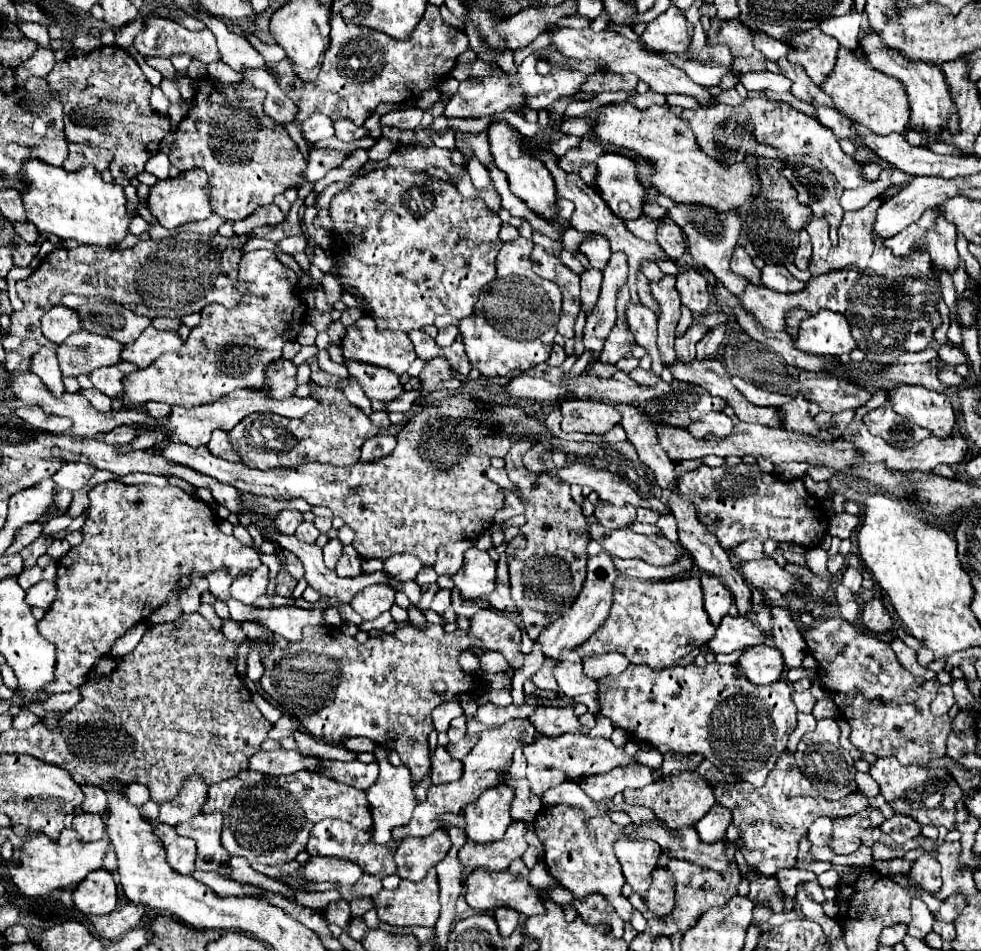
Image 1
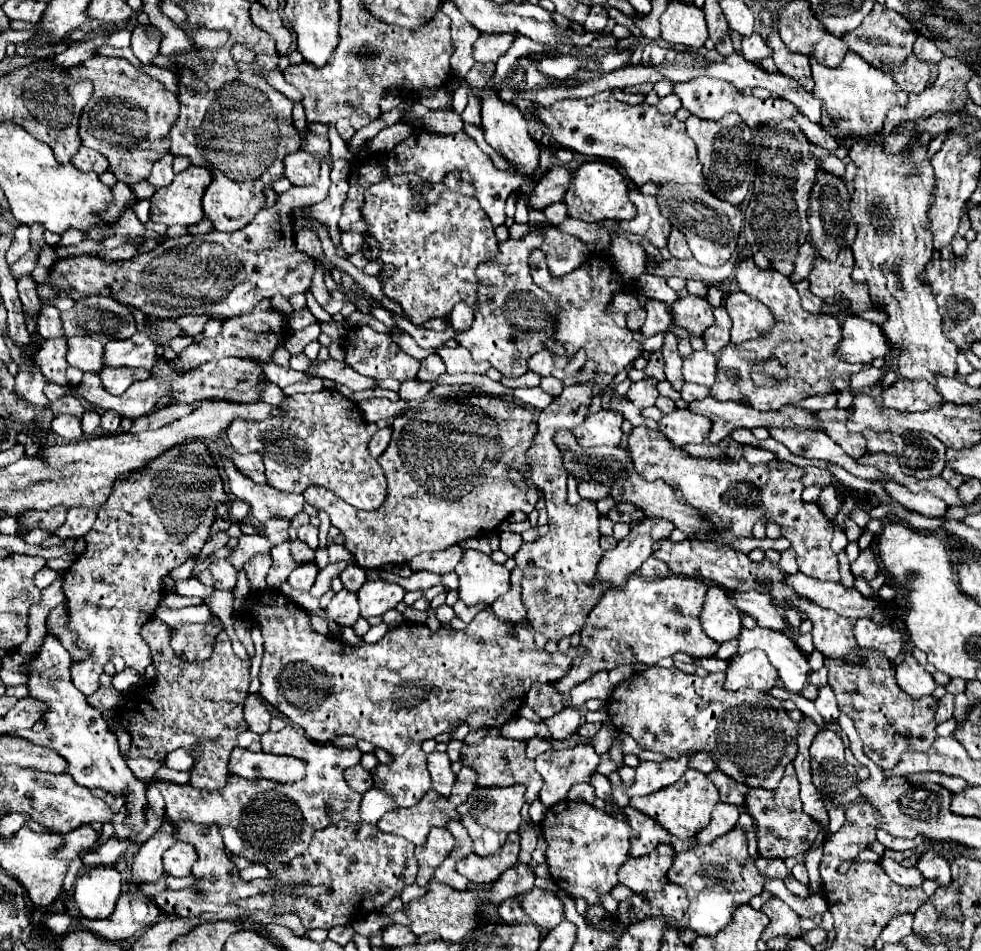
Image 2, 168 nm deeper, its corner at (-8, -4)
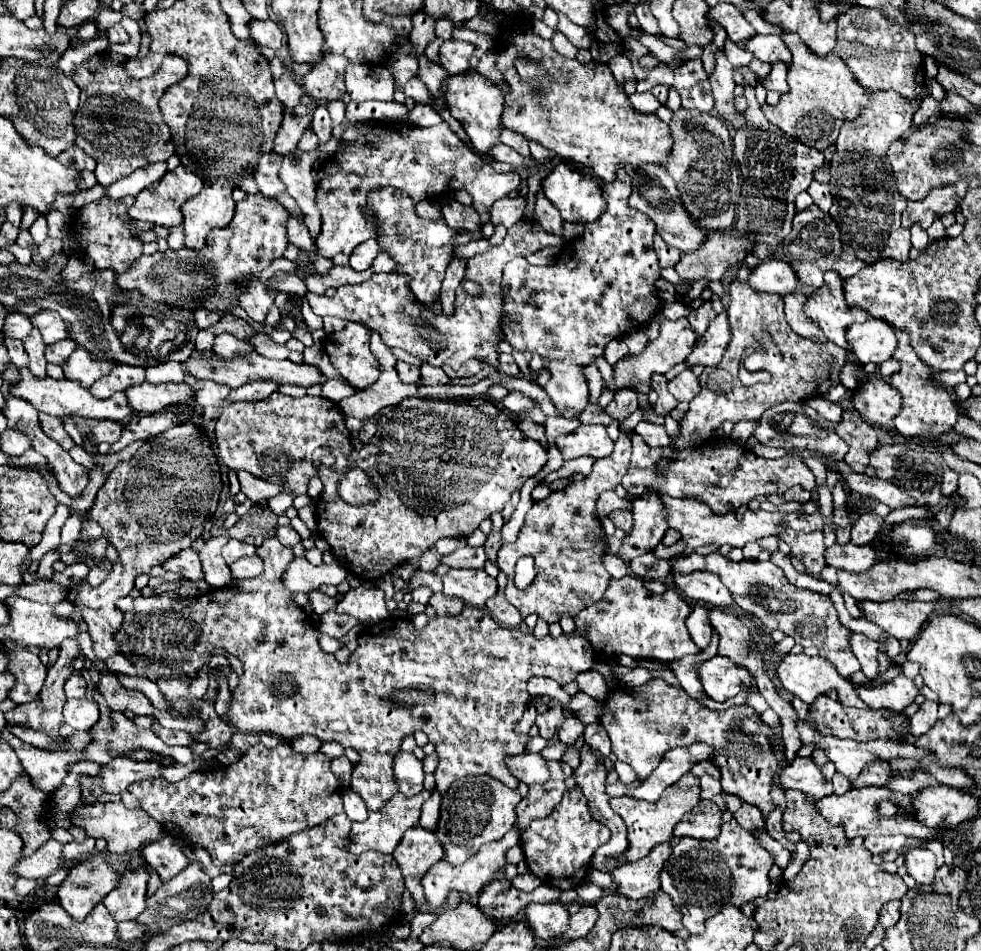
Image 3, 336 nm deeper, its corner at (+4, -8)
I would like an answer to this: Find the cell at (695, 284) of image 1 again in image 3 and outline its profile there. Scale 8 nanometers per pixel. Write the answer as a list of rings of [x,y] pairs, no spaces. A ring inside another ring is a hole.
[[[656,314],[654,320],[660,324],[660,336],[652,342],[646,344],[644,352],[638,354],[638,356],[626,356],[624,360],[620,360],[616,366],[614,366],[614,380],[612,382],[606,382],[608,388],[614,388],[614,390],[620,390],[620,388],[630,388],[638,382],[644,382],[644,384],[650,384],[650,376],[654,372],[660,372],[660,374],[666,374],[674,364],[678,362],[684,362],[688,358],[688,354],[692,352],[692,344],[696,342],[696,334],[692,332],[690,324],[688,324],[688,318],[680,318],[680,320],[668,320],[664,314]]]

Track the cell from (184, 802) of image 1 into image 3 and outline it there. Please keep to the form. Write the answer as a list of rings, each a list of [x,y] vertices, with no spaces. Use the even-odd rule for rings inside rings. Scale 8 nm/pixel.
[[[136,866],[122,874],[116,890],[104,898],[104,906],[112,910],[118,922],[132,920],[146,908],[146,884],[148,884],[148,866]]]

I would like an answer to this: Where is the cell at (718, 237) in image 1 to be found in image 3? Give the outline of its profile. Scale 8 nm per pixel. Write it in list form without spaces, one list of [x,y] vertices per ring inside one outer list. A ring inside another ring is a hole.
[[[640,166],[636,170],[636,176],[632,178],[632,196],[630,206],[644,212],[648,218],[654,220],[656,232],[664,238],[664,242],[680,252],[696,252],[704,246],[706,238],[712,234],[712,230],[698,226],[698,218],[694,218],[680,200],[680,190],[670,174],[662,166]]]

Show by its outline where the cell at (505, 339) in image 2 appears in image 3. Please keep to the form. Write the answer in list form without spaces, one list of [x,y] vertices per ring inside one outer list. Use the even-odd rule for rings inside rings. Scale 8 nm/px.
[[[524,218],[516,222],[512,228],[508,228],[506,238],[486,250],[484,254],[476,254],[468,258],[466,264],[466,280],[472,280],[480,286],[480,294],[472,296],[464,288],[456,290],[456,312],[452,318],[434,316],[430,310],[420,310],[412,298],[408,298],[408,290],[404,290],[404,278],[400,274],[374,274],[370,280],[354,286],[338,286],[336,294],[332,298],[318,296],[312,292],[306,292],[306,300],[310,308],[318,316],[338,316],[352,322],[366,322],[372,330],[376,330],[382,336],[382,342],[386,346],[404,348],[406,352],[418,356],[420,360],[442,366],[450,364],[454,370],[462,366],[462,362],[470,358],[478,358],[484,364],[498,368],[498,344],[504,340],[504,290],[502,290],[502,268],[514,258],[514,256],[530,256],[536,250],[542,250],[546,246],[560,248],[562,240],[550,232],[546,232],[536,220]]]

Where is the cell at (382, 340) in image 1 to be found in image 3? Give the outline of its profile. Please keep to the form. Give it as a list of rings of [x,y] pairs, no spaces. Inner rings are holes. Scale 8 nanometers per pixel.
[[[348,322],[344,330],[328,334],[324,348],[332,366],[356,388],[368,388],[382,372],[380,362],[370,350],[368,330],[362,324]]]

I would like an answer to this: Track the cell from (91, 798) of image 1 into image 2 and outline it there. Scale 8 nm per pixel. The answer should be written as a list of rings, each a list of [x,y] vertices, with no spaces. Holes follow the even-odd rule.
[[[94,788],[92,790],[92,794],[94,796],[98,796],[98,798],[102,798],[114,812],[118,812],[122,806],[124,806],[124,798],[116,798],[116,796],[112,796],[112,794],[108,794],[108,792],[104,792],[104,790],[100,790],[100,788]]]

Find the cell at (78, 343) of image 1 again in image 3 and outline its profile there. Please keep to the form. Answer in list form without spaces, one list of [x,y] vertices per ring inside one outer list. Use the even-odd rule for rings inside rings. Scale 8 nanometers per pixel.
[[[66,338],[66,340],[60,340],[60,342],[56,342],[56,344],[50,344],[48,348],[46,348],[46,360],[50,362],[50,364],[60,364],[60,366],[64,366],[66,362],[68,362],[68,358],[70,358],[70,354],[76,350],[76,342],[74,340],[70,340],[70,338]]]

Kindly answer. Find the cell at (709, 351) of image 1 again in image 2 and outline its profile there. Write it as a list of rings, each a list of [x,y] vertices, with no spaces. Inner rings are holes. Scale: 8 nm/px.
[[[722,306],[714,308],[714,324],[702,336],[706,342],[706,350],[720,354],[720,350],[730,342],[730,328],[732,320],[728,318],[728,312]]]

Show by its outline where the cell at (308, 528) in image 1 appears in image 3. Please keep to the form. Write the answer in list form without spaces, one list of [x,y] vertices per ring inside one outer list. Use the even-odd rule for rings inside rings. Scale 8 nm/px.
[[[278,526],[276,538],[280,540],[280,544],[284,544],[288,548],[292,548],[292,546],[296,546],[300,542],[300,536],[292,526]]]

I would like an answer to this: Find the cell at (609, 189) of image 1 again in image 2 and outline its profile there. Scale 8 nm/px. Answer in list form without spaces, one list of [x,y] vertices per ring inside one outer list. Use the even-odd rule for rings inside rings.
[[[602,160],[584,162],[582,166],[572,168],[572,186],[568,186],[568,192],[564,194],[564,204],[572,218],[584,222],[600,222],[600,220],[620,222],[636,214],[636,206],[628,200],[628,186],[624,182],[624,176],[614,166]]]

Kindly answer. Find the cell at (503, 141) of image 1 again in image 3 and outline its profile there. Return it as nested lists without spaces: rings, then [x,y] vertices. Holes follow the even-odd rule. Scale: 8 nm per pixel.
[[[472,74],[472,76],[450,76],[446,86],[446,104],[450,114],[460,120],[464,132],[468,134],[470,142],[476,146],[478,152],[490,152],[498,142],[500,142],[500,134],[502,134],[502,112],[504,112],[504,96],[502,92],[486,78],[482,78],[480,74]]]

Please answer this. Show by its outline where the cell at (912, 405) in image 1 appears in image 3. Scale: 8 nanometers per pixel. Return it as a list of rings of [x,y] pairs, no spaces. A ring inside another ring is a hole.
[[[884,380],[864,382],[860,392],[856,390],[856,396],[852,398],[852,402],[862,418],[876,422],[876,424],[892,422],[902,406],[900,392],[894,390]]]

